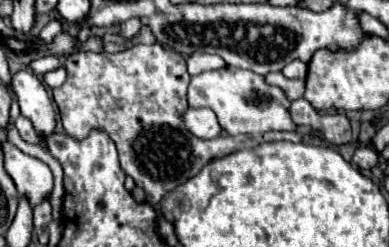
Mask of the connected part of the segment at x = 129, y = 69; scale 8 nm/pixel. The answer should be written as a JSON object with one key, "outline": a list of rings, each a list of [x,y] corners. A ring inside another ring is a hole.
{"outline":[[[136,43],[120,53],[88,53],[88,51],[74,53],[66,57],[66,71],[68,71],[68,79],[64,81],[62,87],[54,89],[54,101],[58,105],[66,133],[82,141],[84,137],[88,137],[92,129],[104,129],[104,133],[108,133],[108,137],[116,143],[124,173],[130,175],[134,183],[146,191],[146,201],[152,205],[158,205],[168,191],[192,179],[204,165],[208,165],[216,157],[224,157],[240,149],[252,149],[256,145],[272,143],[272,141],[294,141],[294,143],[302,141],[302,135],[296,131],[292,133],[268,131],[260,135],[236,135],[236,137],[224,135],[212,141],[192,137],[192,133],[188,133],[188,127],[184,125],[184,117],[180,117],[180,113],[188,109],[186,89],[190,75],[186,71],[186,61],[180,53],[162,47],[160,43],[152,43],[152,45]]]}

